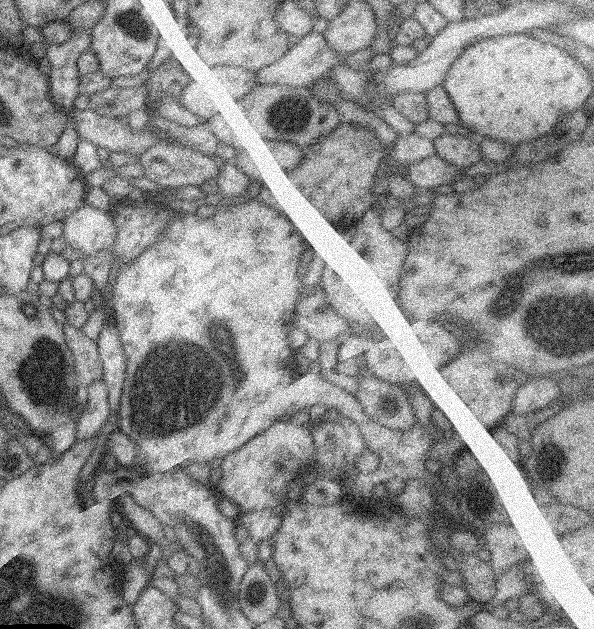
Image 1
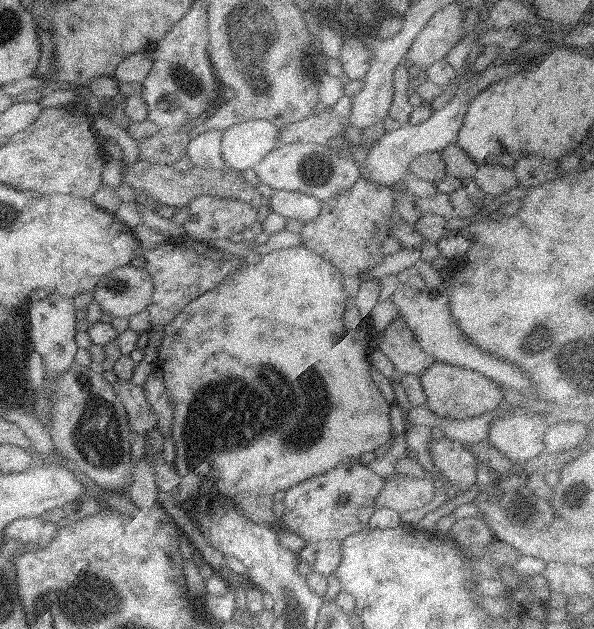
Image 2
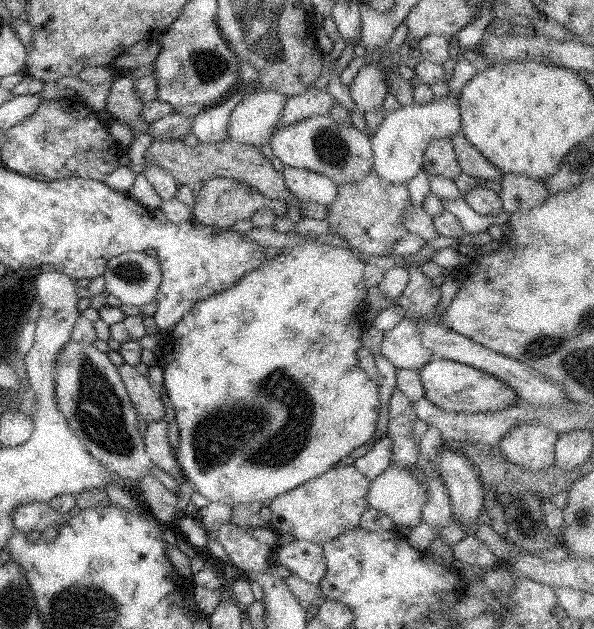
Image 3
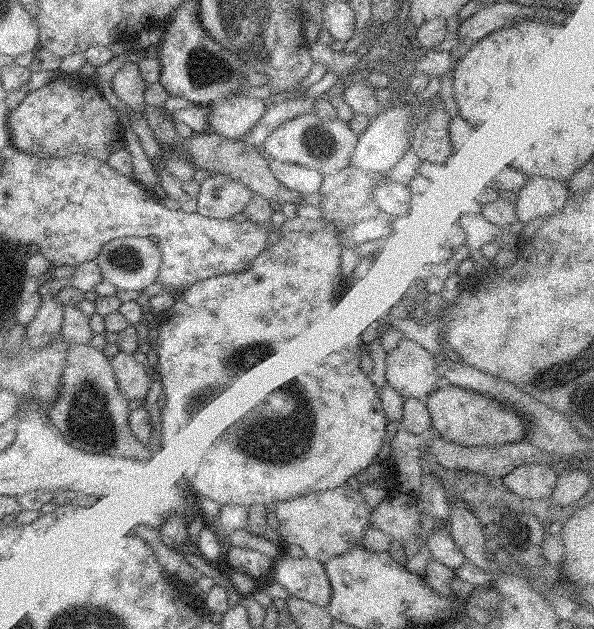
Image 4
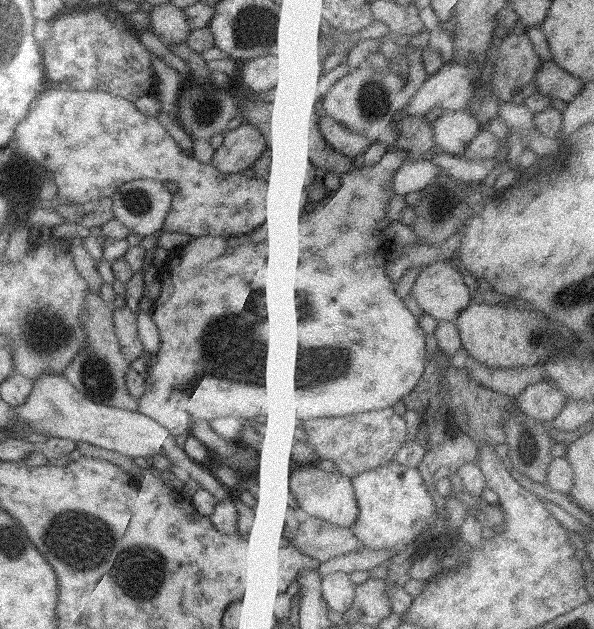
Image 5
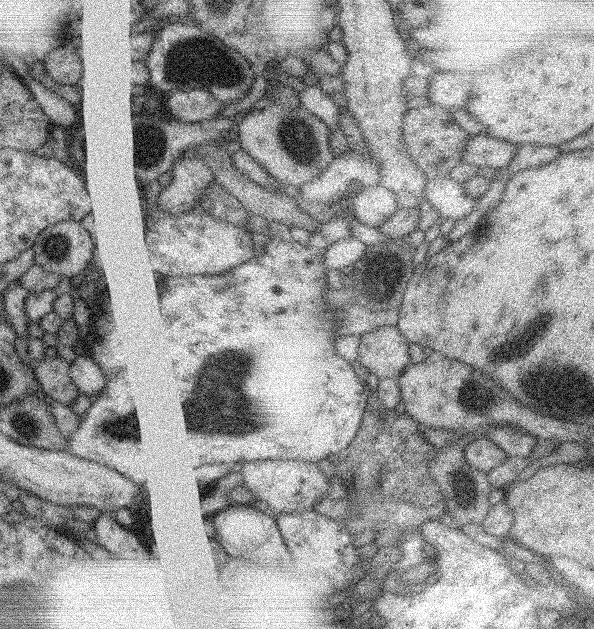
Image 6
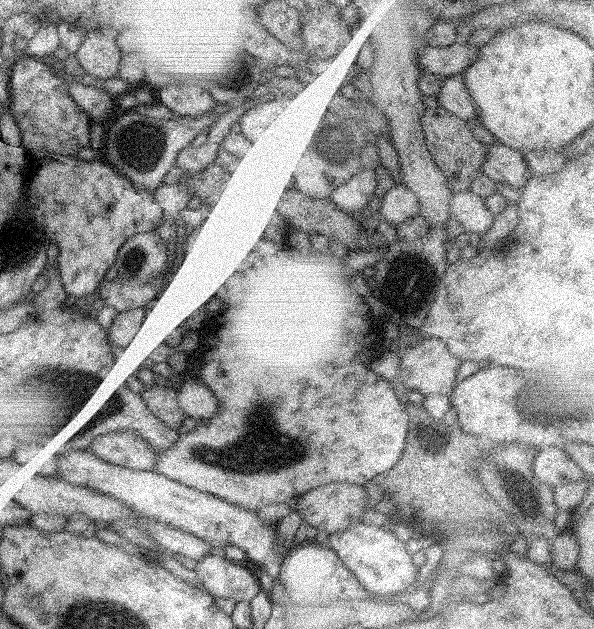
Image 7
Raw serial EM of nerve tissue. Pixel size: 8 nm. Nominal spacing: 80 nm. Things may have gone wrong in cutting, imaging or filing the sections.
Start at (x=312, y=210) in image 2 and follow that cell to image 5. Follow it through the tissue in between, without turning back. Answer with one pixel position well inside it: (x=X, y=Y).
(x=355, y=145)

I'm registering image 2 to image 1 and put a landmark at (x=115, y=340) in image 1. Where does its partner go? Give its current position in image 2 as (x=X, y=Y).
(x=165, y=383)

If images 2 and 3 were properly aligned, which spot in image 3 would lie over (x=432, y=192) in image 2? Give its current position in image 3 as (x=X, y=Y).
(x=447, y=190)

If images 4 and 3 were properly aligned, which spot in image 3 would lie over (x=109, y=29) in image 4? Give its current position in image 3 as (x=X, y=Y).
(x=102, y=47)

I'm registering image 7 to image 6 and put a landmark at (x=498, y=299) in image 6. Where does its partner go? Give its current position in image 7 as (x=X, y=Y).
(x=535, y=309)

